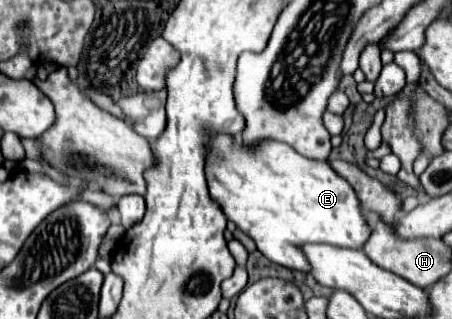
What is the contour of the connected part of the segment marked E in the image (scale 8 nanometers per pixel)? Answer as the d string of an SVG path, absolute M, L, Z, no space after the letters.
M215 136L207 160L207 184L211 198L221 206L225 216L233 220L241 232L249 234L255 240L257 250L263 256L285 268L301 270L307 274L311 272L311 264L303 254L305 244L331 244L361 250L367 242L367 236L371 236L367 214L351 184L341 178L329 166L329 162L315 162L303 158L283 142L263 140L259 142L259 146L245 148L231 136Z

